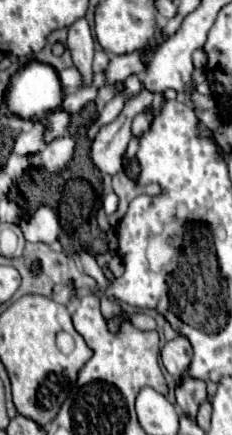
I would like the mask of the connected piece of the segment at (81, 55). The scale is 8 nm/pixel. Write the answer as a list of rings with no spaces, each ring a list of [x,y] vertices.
[[[79,18],[75,24],[69,26],[67,48],[73,54],[73,64],[83,78],[83,86],[91,86],[93,82],[93,70],[91,70],[93,38],[91,38],[91,30],[85,18]]]

